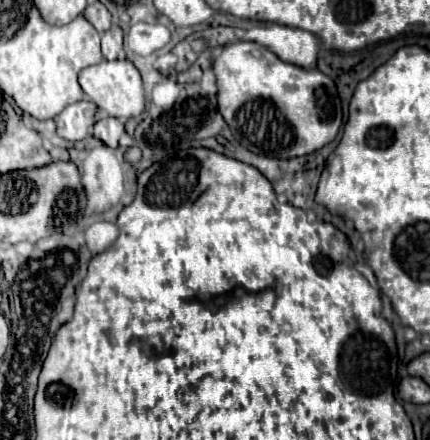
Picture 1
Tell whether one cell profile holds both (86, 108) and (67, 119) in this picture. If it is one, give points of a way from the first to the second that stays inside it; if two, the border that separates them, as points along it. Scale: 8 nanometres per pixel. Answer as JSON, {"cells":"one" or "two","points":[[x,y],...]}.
{"cells":"one","points":[[71,112]]}

